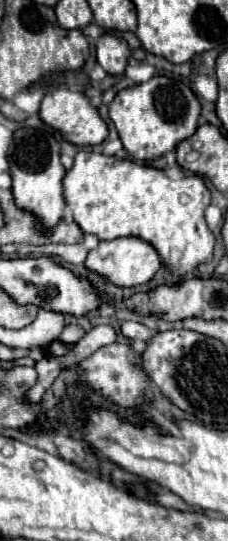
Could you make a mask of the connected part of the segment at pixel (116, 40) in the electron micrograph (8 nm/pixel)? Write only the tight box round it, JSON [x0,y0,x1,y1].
[97,33,131,75]

